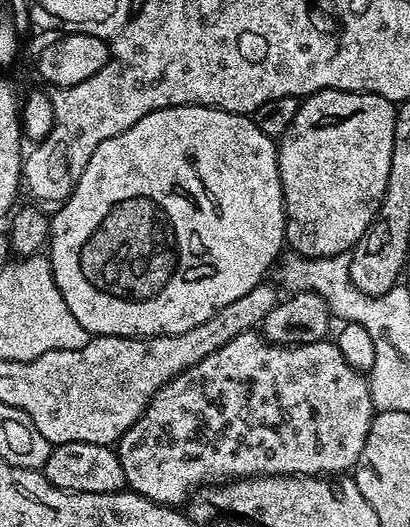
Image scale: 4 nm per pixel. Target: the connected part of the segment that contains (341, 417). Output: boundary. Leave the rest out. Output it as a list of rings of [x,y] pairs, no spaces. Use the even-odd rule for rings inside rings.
[[[249,329],[241,335],[233,336],[224,346],[219,346],[217,352],[205,356],[197,364],[193,364],[176,378],[166,382],[145,407],[143,414],[125,433],[117,443],[117,453],[121,460],[123,475],[127,486],[136,494],[145,496],[149,500],[159,502],[162,506],[178,507],[179,502],[187,498],[190,490],[208,484],[223,484],[236,478],[257,478],[265,474],[306,474],[308,476],[332,476],[339,474],[356,465],[369,436],[371,420],[377,411],[371,399],[371,387],[368,379],[360,371],[352,368],[341,356],[338,345],[334,341],[324,340],[313,344],[300,346],[279,346],[269,342],[262,333]]]

